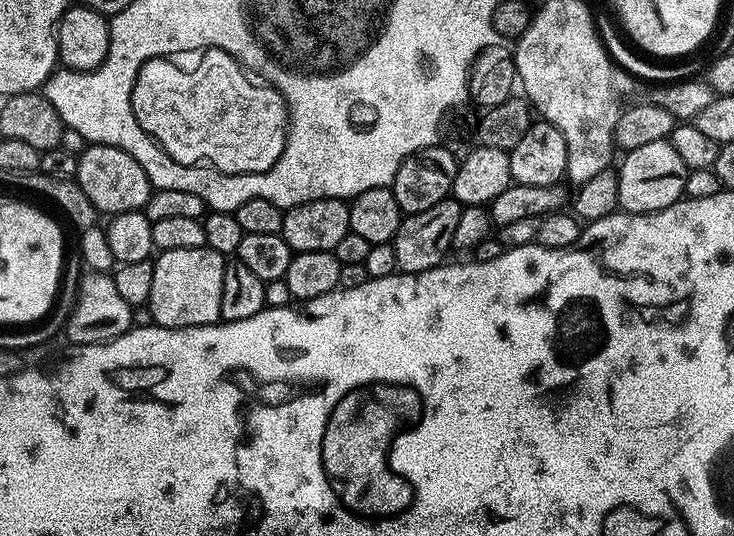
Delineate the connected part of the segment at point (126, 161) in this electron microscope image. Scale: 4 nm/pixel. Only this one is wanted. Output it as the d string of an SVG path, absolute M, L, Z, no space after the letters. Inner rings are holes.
M88 144L84 151L79 153L74 179L100 214L141 211L154 191L142 166L138 166L138 162L130 158L130 154L105 144Z

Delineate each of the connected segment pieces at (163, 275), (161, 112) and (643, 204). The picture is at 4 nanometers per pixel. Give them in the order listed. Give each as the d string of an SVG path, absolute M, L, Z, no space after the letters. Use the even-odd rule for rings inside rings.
M206 246L194 250L166 250L154 260L154 283L150 286L148 308L154 314L154 325L158 328L193 328L215 324L222 310L222 274L226 258L218 250Z
M222 50L211 52L204 60L204 67L189 67L189 72L183 72L168 58L148 60L140 67L138 78L134 82L132 91L132 109L134 118L180 164L199 164L207 162L220 172L265 172L278 162L288 137L288 105L284 97L274 88L263 83L255 84L253 77L230 54ZM272 111L280 115L277 124L248 124L248 120L256 120L261 116L268 120Z
M668 140L650 142L627 153L618 167L620 208L625 212L661 212L684 196L686 178L690 169L678 156L678 150Z

